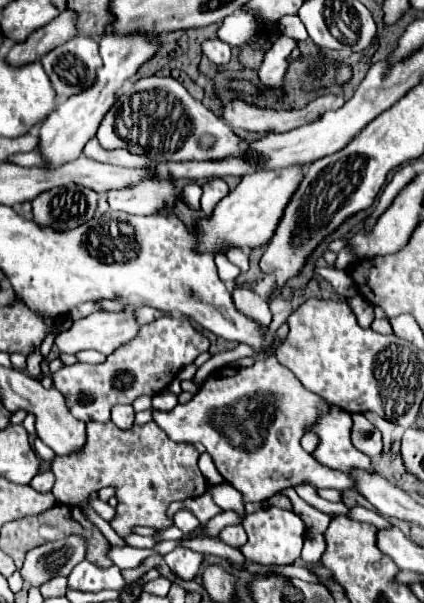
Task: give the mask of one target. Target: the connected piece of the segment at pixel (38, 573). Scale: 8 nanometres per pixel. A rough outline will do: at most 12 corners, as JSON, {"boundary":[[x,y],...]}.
{"boundary":[[78,534],[26,554],[20,574],[28,586],[68,576],[86,558]]}

